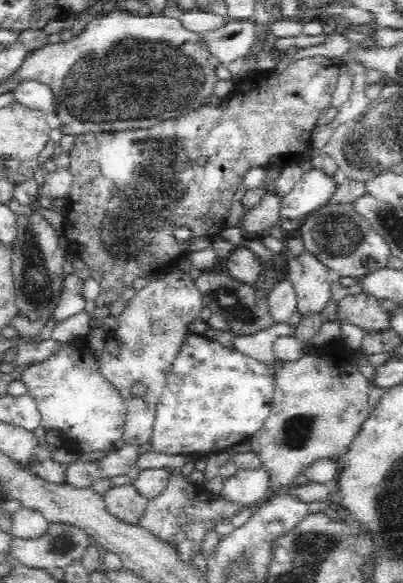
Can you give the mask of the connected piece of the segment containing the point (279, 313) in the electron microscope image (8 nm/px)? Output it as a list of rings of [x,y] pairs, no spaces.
[[[289,279],[275,281],[268,291],[269,309],[273,320],[287,322],[294,312],[298,311],[296,290]]]

